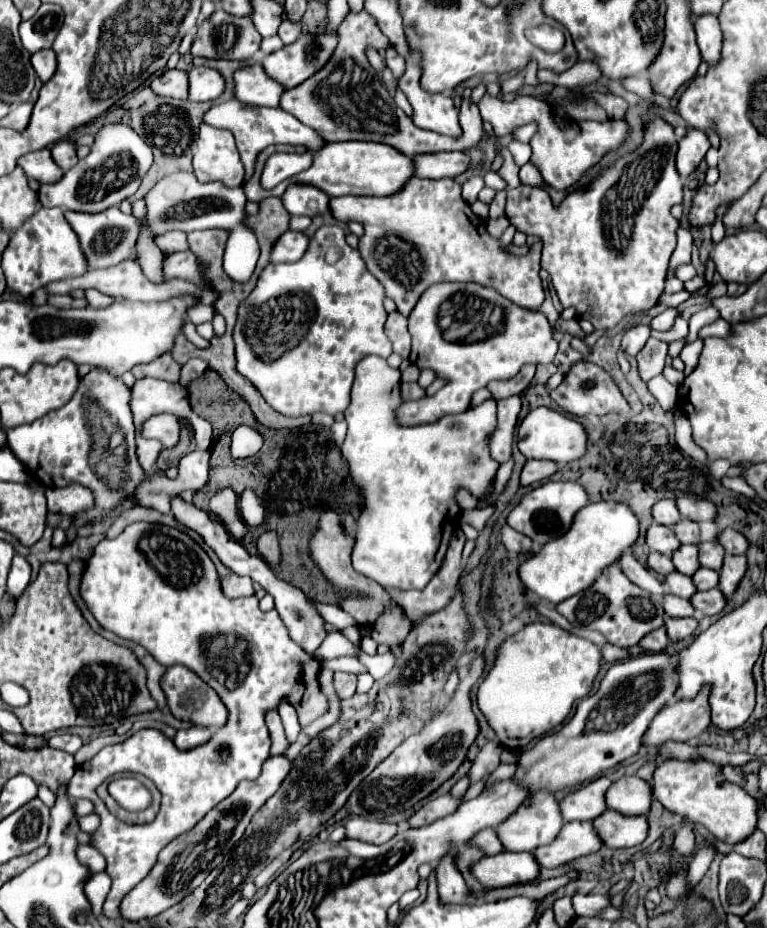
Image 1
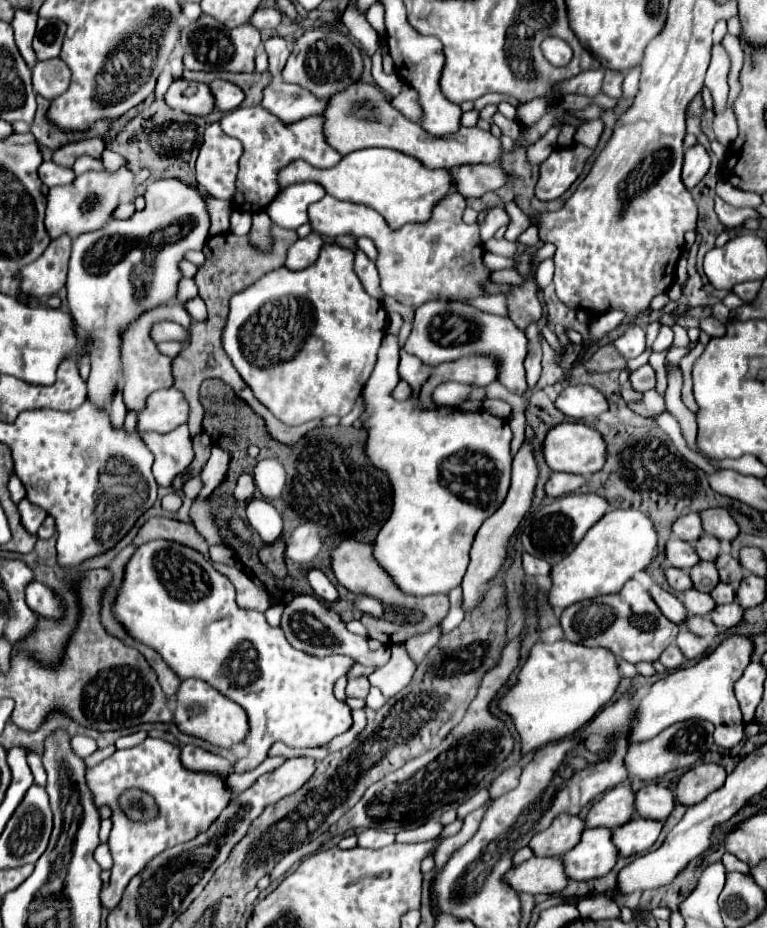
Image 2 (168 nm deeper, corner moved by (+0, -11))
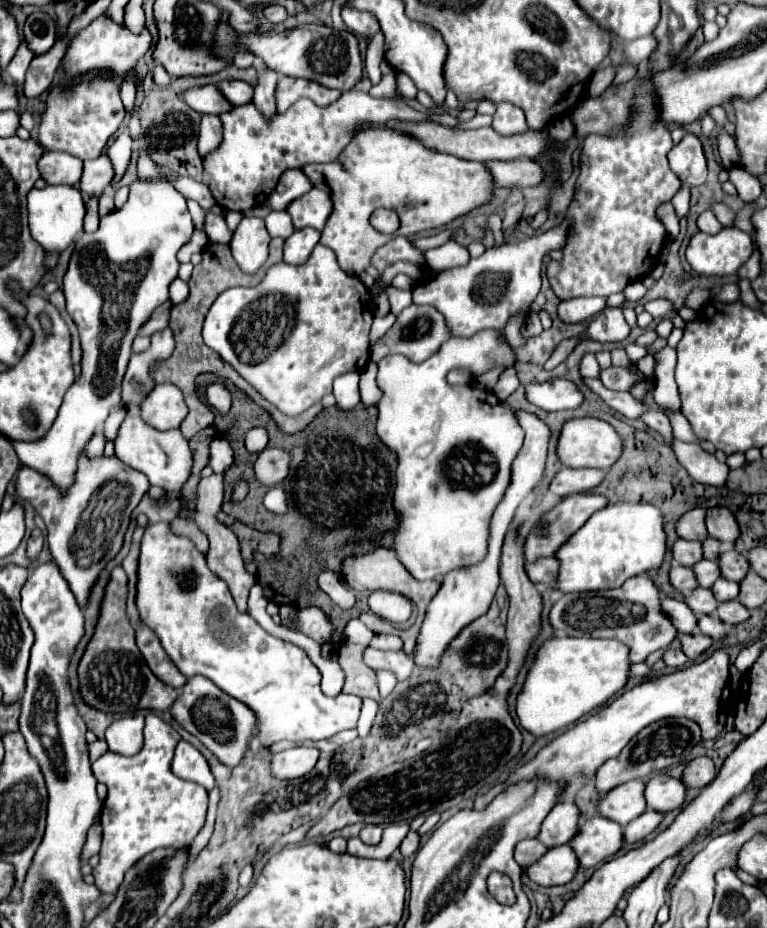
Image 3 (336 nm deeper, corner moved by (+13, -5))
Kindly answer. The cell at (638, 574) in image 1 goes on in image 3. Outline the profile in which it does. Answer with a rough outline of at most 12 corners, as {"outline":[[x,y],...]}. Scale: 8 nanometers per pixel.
{"outline":[[666,597],[662,609],[680,633],[692,633],[698,617],[686,603]]}

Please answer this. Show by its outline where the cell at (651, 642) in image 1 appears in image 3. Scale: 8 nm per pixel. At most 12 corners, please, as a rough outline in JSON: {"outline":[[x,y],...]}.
{"outline":[[680,649],[666,651],[664,663],[672,669],[684,667],[688,657]]}

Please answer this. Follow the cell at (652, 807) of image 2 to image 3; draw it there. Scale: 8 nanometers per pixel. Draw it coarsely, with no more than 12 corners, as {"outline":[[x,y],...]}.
{"outline":[[658,773],[648,781],[644,797],[660,813],[684,803],[682,779]]}

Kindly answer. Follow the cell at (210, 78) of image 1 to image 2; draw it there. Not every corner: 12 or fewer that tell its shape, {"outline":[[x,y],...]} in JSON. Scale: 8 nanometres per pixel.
{"outline":[[211,81],[215,109],[223,113],[237,109],[243,97],[237,85]]}

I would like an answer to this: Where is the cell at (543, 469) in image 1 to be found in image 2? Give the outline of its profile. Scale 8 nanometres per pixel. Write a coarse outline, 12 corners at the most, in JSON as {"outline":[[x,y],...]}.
{"outline":[[551,473],[547,497],[561,497],[579,489],[585,477]]}

